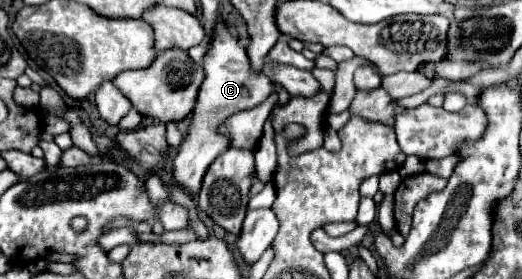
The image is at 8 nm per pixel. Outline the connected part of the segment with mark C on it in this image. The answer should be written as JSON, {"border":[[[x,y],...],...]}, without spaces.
{"border":[[[221,21],[221,27],[217,27],[213,35],[209,37],[207,53],[203,57],[203,71],[205,71],[205,79],[199,89],[199,97],[197,97],[195,111],[191,115],[191,123],[185,131],[185,139],[179,147],[179,153],[173,159],[173,175],[177,183],[181,183],[189,193],[197,193],[209,165],[223,151],[231,147],[229,137],[219,133],[219,127],[227,121],[227,117],[259,105],[271,93],[277,93],[282,105],[287,104],[290,100],[289,93],[283,87],[275,87],[270,79],[267,79],[267,75],[251,69],[247,49],[239,43],[239,35],[231,33],[231,29],[223,21]]]}

